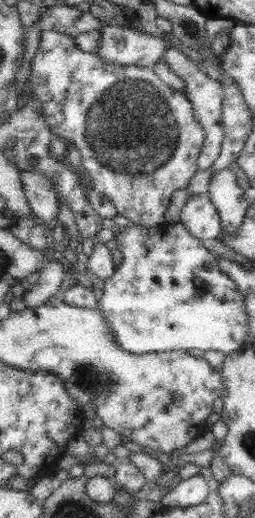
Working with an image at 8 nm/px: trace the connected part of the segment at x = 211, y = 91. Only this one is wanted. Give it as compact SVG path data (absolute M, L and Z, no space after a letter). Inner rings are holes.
M172 46L161 60L165 61L172 68L172 72L178 75L178 78L186 84L186 94L194 104L196 119L202 124L207 135L203 151L199 157L199 169L200 171L210 169L214 165L214 161L220 157L220 152L223 150L223 141L226 138L226 127L222 122L225 91L220 82L210 78L205 71L200 71L196 62L192 61L188 55L185 55L176 47Z

